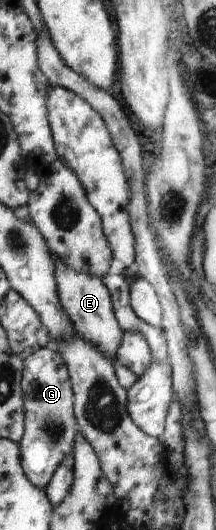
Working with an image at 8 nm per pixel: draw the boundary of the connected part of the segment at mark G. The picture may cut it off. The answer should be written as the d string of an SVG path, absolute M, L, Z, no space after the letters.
M53 346L39 349L25 361L25 365L22 379L25 433L18 443L21 465L31 485L45 491L63 458L74 450L74 439L79 433L77 413L74 411L74 390L66 361Z

